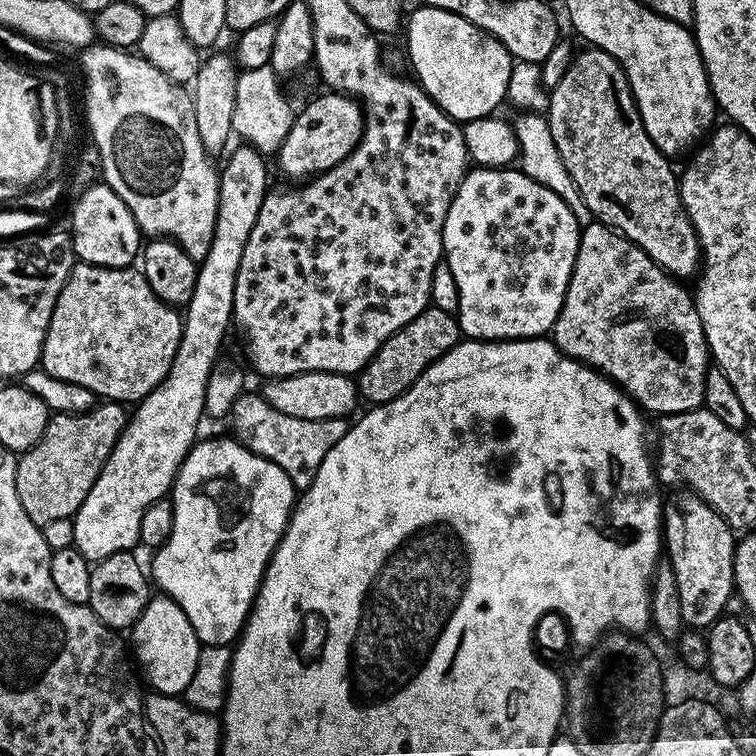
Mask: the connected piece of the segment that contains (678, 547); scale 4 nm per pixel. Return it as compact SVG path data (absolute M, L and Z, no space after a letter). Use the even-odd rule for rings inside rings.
M676 490L672 497L662 504L662 544L666 549L667 563L672 565L672 573L678 588L678 602L682 610L683 623L692 630L707 629L720 619L728 599L734 596L732 579L732 553L736 550L734 530L713 510L706 501L691 490Z

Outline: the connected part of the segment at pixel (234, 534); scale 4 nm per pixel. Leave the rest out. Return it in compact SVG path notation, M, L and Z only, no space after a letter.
M229 438L229 440L203 440L201 439L199 442L193 444L188 452L188 456L184 459L182 466L178 470L176 481L172 484L170 499L174 506L174 530L170 530L170 538L166 538L163 546L155 549L153 556L156 557L152 560L152 572L150 568L150 576L154 581L155 587L182 608L182 613L186 614L189 618L190 624L196 631L201 645L222 647L224 645L231 645L239 637L244 627L244 621L247 620L248 613L252 611L252 604L256 601L256 594L260 590L260 583L264 580L264 572L268 569L268 563L278 546L278 542L284 536L288 519L292 517L292 510L298 499L298 490L292 485L292 480L289 478L286 470L282 470L274 462L263 460L258 454L254 454L246 446L242 446L239 440L235 438Z

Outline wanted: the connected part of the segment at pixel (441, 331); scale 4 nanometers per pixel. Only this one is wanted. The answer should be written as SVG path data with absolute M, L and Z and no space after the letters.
M435 306L425 308L422 314L418 314L418 318L414 318L406 326L402 326L402 330L398 330L390 338L386 338L386 342L380 347L378 354L374 354L372 361L359 372L359 395L363 397L363 399L365 396L365 398L369 400L367 403L372 406L385 404L394 398L398 398L435 360L446 355L453 346L460 343L461 339L462 333L460 326L457 317L453 315L453 313Z

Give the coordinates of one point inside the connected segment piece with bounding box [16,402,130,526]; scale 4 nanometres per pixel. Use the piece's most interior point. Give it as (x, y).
(54, 476)

